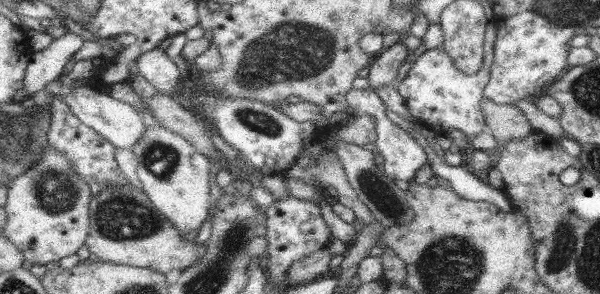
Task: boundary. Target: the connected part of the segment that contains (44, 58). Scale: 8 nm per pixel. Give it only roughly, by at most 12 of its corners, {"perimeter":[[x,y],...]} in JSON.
{"perimeter":[[68,32],[37,52],[25,78],[30,96],[65,74],[86,42]]}

